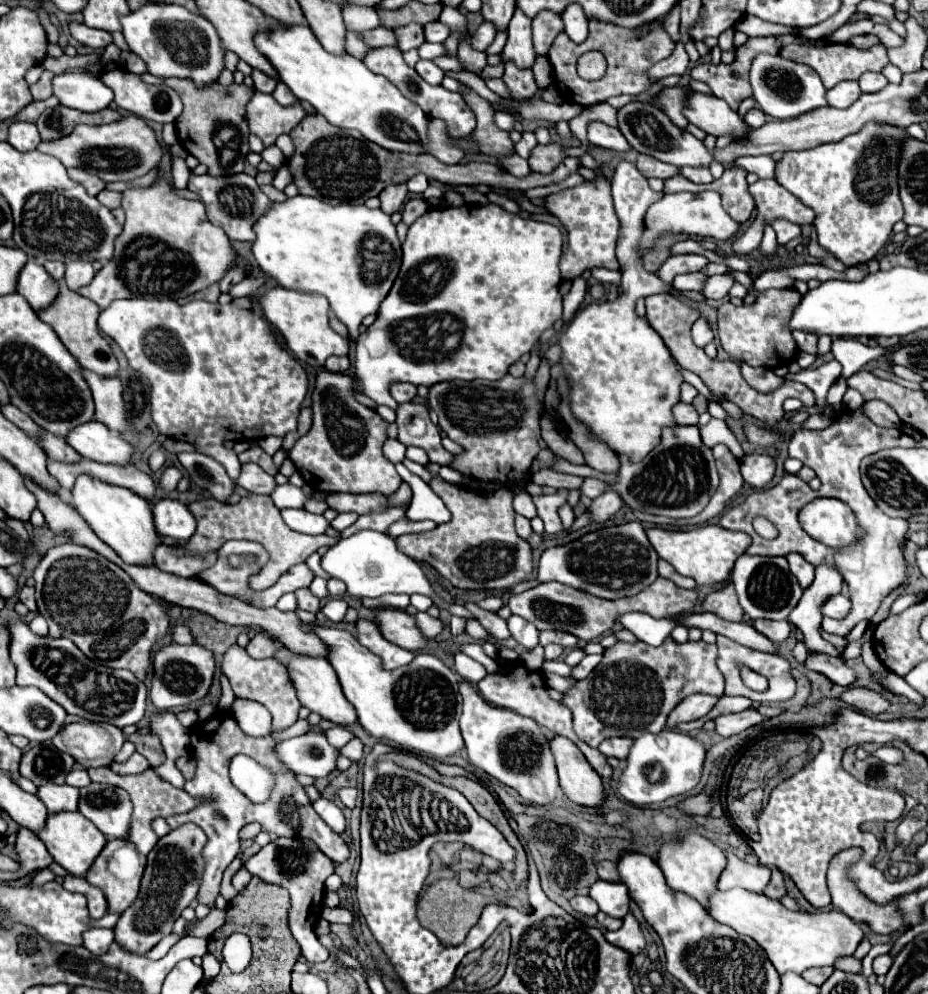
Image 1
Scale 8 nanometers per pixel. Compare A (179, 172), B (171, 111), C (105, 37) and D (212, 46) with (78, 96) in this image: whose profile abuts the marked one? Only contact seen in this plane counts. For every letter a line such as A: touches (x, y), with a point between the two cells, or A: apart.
A: apart
B: touches (109, 87)
C: apart
D: apart

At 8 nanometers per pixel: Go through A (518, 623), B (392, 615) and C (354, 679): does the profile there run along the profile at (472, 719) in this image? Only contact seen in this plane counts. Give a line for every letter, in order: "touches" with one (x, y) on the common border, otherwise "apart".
A: apart
B: apart
C: touches (461, 712)

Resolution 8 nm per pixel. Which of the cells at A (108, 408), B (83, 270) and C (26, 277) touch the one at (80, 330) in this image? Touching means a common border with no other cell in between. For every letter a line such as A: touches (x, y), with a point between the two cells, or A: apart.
A: touches (98, 374)
B: touches (68, 287)
C: touches (53, 300)

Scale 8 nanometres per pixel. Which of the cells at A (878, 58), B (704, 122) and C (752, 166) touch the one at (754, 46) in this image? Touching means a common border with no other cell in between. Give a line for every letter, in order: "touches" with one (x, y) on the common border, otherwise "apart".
A: touches (790, 43)
B: touches (725, 102)
C: apart

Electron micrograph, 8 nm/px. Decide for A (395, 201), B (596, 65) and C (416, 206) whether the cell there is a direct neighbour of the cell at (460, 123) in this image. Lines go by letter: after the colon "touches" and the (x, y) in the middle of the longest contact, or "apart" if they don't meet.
A: apart
B: apart
C: apart

